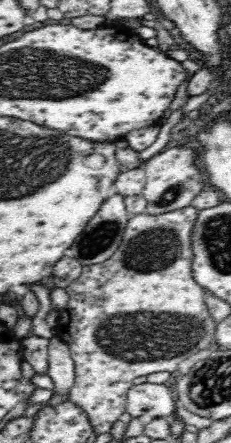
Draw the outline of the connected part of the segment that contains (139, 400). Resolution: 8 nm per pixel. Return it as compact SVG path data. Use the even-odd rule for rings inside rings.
M145 382L127 391L125 412L142 420L166 418L180 411L173 388L167 384Z

